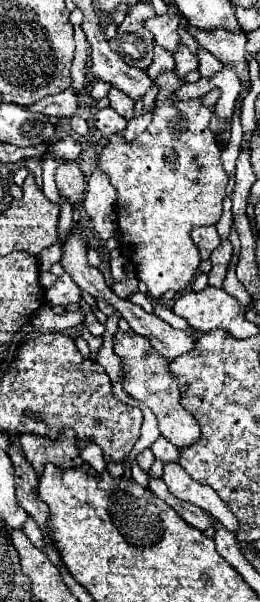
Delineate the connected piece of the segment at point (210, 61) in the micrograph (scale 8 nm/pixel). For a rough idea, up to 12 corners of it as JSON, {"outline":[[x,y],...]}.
{"outline":[[198,50],[198,72],[212,78],[222,64],[206,50]]}

